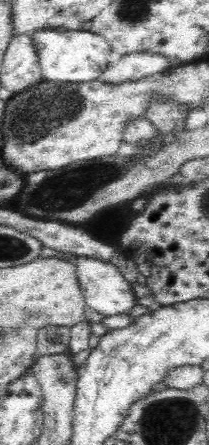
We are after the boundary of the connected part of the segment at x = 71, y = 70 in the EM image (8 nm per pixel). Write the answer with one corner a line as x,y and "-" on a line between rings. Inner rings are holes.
39,29
30,35
39,67
44,80
53,83
83,83
96,80
102,70
106,70
108,54
111,53
108,42
94,32
83,30

